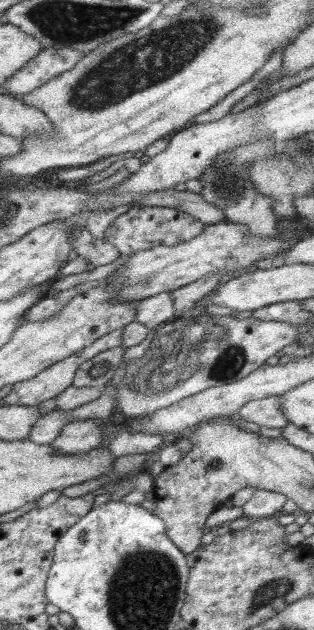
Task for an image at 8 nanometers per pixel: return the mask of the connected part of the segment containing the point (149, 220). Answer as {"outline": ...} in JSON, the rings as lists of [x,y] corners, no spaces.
{"outline":[[[134,206],[117,216],[104,234],[104,240],[114,246],[121,254],[130,255],[137,251],[158,246],[172,246],[190,241],[202,235],[205,223],[194,219],[185,211],[172,207]]]}

